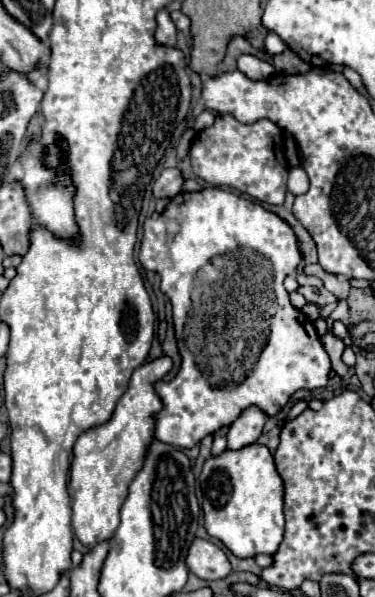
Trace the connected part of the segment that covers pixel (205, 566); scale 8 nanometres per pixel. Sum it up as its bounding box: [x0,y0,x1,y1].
[186,537,232,581]

